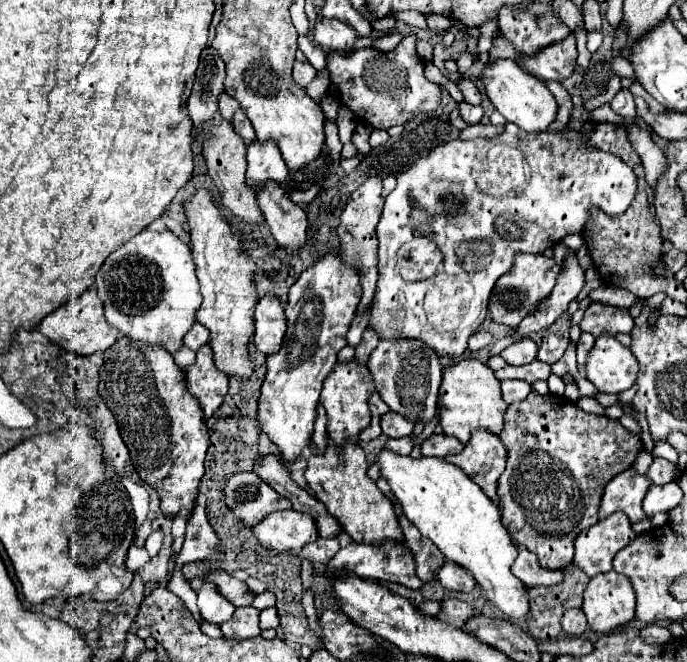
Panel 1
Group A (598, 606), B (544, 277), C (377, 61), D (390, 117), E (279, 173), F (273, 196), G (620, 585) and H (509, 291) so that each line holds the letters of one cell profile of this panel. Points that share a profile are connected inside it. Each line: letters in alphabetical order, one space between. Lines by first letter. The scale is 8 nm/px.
A G
B H
C D
E
F

